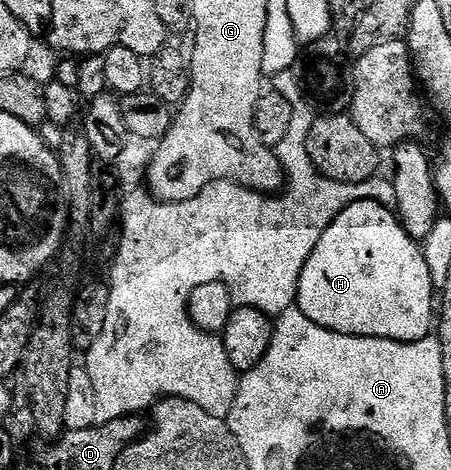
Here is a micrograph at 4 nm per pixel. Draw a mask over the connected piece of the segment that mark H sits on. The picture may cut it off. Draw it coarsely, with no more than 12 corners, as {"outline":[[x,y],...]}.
{"outline":[[351,204],[303,264],[319,328],[418,342],[435,326],[424,249]]}

